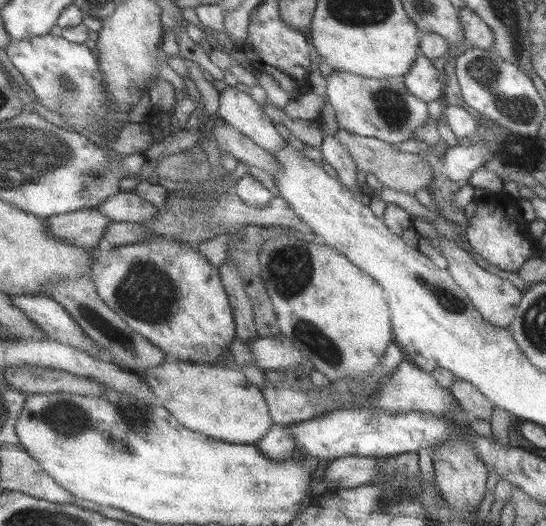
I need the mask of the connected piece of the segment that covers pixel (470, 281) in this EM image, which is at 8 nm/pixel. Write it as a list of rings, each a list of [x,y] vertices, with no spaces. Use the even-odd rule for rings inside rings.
[[[439,237],[439,247],[448,261],[447,270],[454,281],[472,300],[472,303],[482,315],[483,321],[487,321],[496,327],[503,327],[503,329],[510,328],[512,320],[516,317],[524,290],[514,286],[510,280],[500,278],[482,268],[462,245]]]

